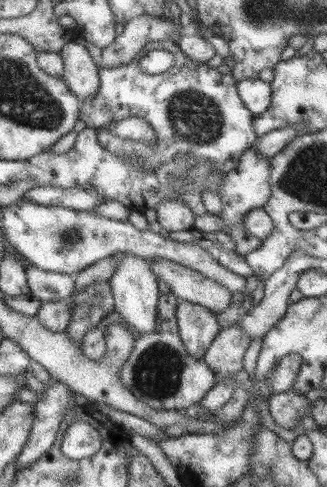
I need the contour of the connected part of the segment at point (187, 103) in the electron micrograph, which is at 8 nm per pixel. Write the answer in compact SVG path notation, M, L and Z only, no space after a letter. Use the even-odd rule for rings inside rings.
M173 40L160 44L151 41L146 50L158 47L173 54L174 63L169 70L147 74L139 68L139 56L121 67L101 67L98 72L101 79L99 90L93 100L81 100L80 118L87 127L99 129L98 141L110 154L132 160L139 169L155 169L171 162L177 154L189 153L197 159L210 160L223 174L229 173L257 141L257 133L253 129L256 115L241 102L237 81L232 73L222 74L217 68L207 68L207 63L189 58ZM129 117L142 118L153 127L157 137L153 146L117 137L107 130L109 123Z

